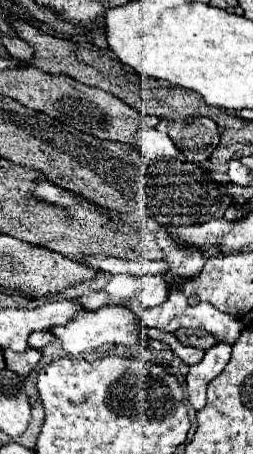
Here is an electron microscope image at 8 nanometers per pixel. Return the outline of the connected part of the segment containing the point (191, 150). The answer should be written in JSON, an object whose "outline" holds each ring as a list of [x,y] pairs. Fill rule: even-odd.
{"outline":[[[207,117],[185,121],[162,119],[155,129],[169,135],[177,149],[181,149],[185,161],[195,165],[207,161],[219,143],[219,127]]]}

